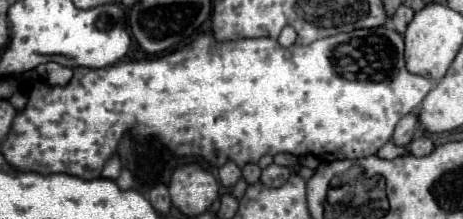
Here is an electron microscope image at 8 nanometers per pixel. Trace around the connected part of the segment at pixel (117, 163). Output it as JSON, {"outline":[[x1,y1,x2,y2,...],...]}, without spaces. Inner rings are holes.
{"outline":[[113,154,111,160,105,164,101,176,103,176,103,178,111,178,111,180,115,180,115,178,119,176,119,170,121,170,121,160,119,160,117,154]]}

